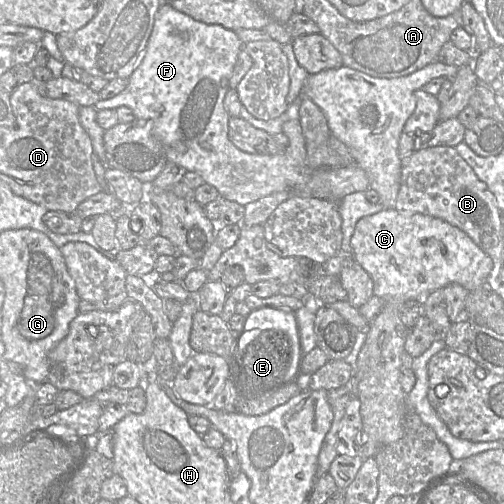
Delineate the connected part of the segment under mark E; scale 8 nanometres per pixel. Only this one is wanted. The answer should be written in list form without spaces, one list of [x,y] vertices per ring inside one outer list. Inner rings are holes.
[[[271,307],[254,309],[246,317],[244,330],[245,333],[239,341],[239,366],[235,370],[238,398],[254,399],[255,396],[263,395],[266,392],[298,380],[298,376],[294,375],[294,373],[297,370],[299,370],[299,372],[301,370],[303,352],[295,312],[284,312]],[[282,332],[288,334],[293,344],[293,359],[290,367],[288,367],[288,355],[280,355]]]

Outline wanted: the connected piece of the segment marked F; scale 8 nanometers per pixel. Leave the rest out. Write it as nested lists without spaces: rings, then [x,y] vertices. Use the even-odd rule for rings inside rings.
[[[162,3],[155,15],[153,29],[149,37],[145,53],[140,57],[140,63],[131,74],[127,87],[113,98],[97,101],[95,108],[98,111],[103,109],[117,109],[121,106],[127,106],[133,111],[136,119],[153,120],[153,134],[163,145],[167,161],[173,162],[178,166],[183,167],[186,171],[197,172],[201,175],[205,183],[215,187],[220,196],[226,200],[234,201],[242,206],[246,206],[249,203],[255,202],[262,197],[276,192],[281,192],[284,190],[297,191],[298,188],[303,187],[310,180],[315,170],[310,168],[307,164],[297,164],[289,159],[285,152],[274,155],[250,154],[241,151],[229,140],[228,121],[230,116],[225,109],[224,98],[225,94],[230,89],[229,79],[232,75],[239,52],[243,47],[244,43],[242,43],[235,31],[226,29],[218,24],[206,24],[197,21],[190,16],[176,10],[170,4]]]

